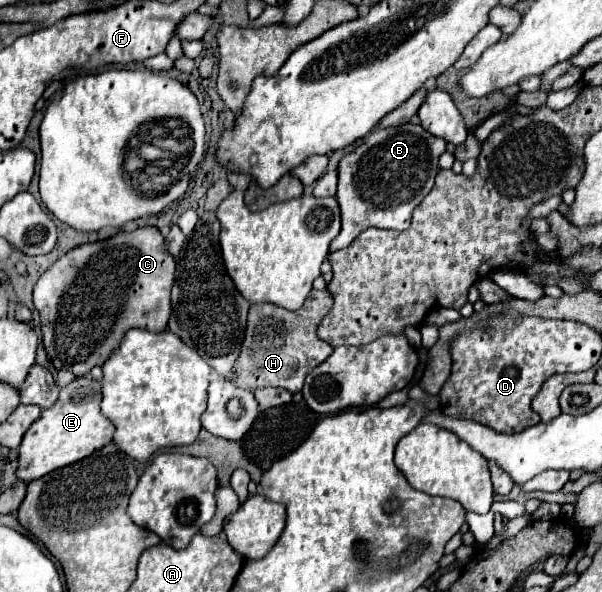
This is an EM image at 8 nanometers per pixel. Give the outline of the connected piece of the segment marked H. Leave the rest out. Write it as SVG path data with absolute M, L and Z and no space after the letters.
M327 288L311 290L305 304L295 312L269 302L251 304L245 338L241 344L241 354L235 362L237 376L233 378L225 376L225 380L231 380L233 384L245 390L273 386L273 388L283 388L291 394L299 392L303 388L303 380L309 374L309 370L325 362L327 356L333 352L333 346L317 336L317 326L331 310L331 306L333 306L333 296Z

